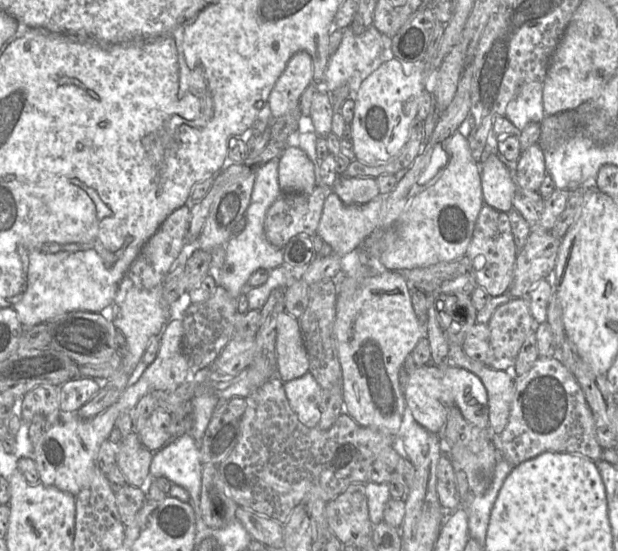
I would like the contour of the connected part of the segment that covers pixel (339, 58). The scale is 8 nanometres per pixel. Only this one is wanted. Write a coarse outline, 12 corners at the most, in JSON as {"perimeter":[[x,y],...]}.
{"perimeter":[[372,24],[363,34],[343,29],[322,89],[362,81],[391,60],[391,38]]}

